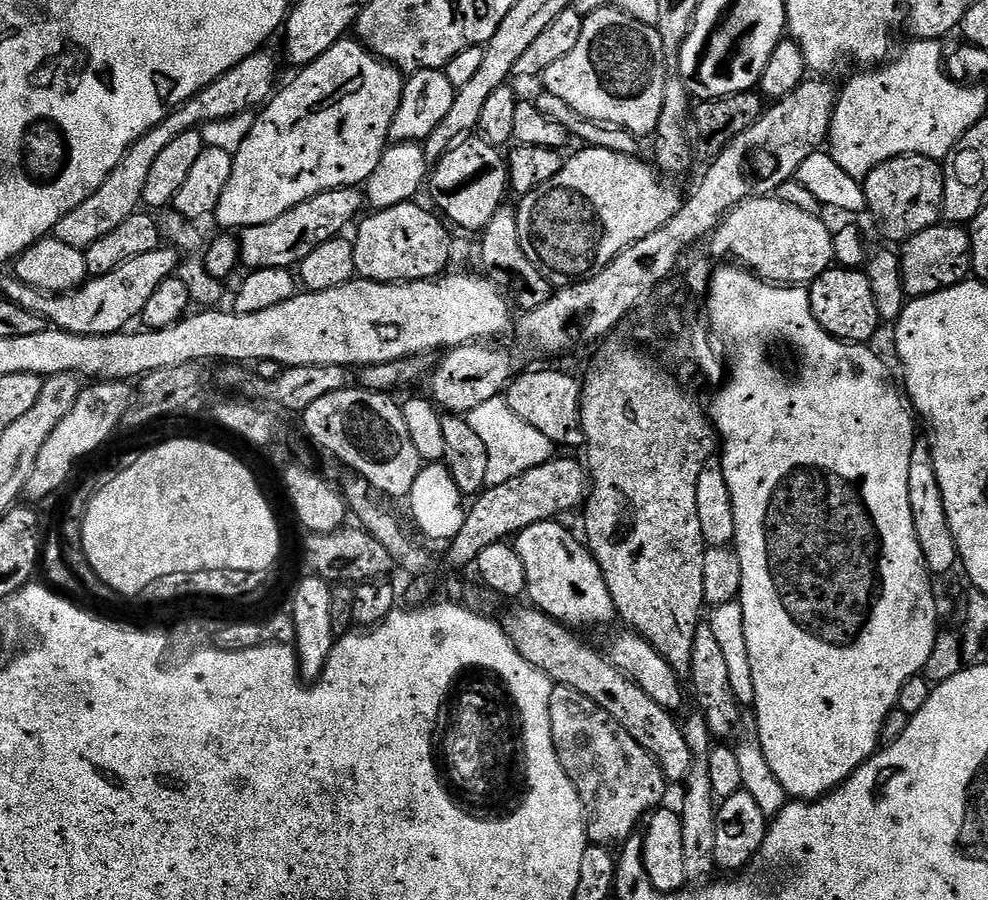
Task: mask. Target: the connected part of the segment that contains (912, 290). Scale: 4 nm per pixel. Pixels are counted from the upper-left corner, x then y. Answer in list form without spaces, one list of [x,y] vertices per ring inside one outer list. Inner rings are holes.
[[[941,222],[935,224],[933,228],[922,230],[922,234],[914,234],[908,240],[903,241],[901,248],[904,249],[899,249],[898,255],[902,266],[905,297],[929,296],[938,290],[946,290],[955,284],[964,283],[972,272],[972,237],[967,227]]]

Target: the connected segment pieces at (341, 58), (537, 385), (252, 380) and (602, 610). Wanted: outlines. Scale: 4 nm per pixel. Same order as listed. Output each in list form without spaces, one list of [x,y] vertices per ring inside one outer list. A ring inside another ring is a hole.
[[[345,38],[297,72],[300,73],[263,105],[246,142],[233,155],[230,182],[226,182],[214,213],[214,220],[224,227],[221,229],[262,226],[262,222],[274,222],[278,214],[286,214],[286,210],[319,192],[363,185],[374,174],[384,149],[389,147],[390,126],[394,114],[398,114],[406,79],[399,68],[385,64],[355,39]]]
[[[544,368],[541,372],[523,372],[507,385],[506,399],[510,410],[514,410],[522,422],[530,422],[534,430],[542,430],[554,446],[560,447],[561,444],[564,448],[579,449],[584,443],[584,431],[580,425],[581,381],[552,368]]]
[[[343,364],[334,366],[294,366],[284,368],[276,380],[263,380],[244,366],[224,366],[220,372],[220,384],[224,388],[241,388],[245,397],[265,405],[275,405],[285,413],[296,412],[303,414],[310,406],[310,402],[318,402],[318,398],[326,398],[326,394],[334,394],[343,388],[351,388],[354,384],[354,372],[351,367]]]
[[[556,520],[526,526],[514,538],[514,547],[522,566],[526,566],[527,599],[540,611],[561,624],[608,624],[617,619],[614,598],[606,586],[604,572],[579,535],[567,532]]]

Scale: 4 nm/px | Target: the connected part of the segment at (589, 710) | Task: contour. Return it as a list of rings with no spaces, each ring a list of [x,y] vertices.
[[[557,684],[550,694],[550,730],[554,734],[554,750],[558,754],[558,762],[562,762],[562,770],[574,782],[584,807],[584,830],[593,844],[620,846],[633,839],[636,827],[653,810],[665,803],[664,795],[670,788],[670,781],[664,777],[664,771],[658,766],[649,752],[618,723],[598,702],[590,702],[586,694],[578,694],[578,690],[570,690],[564,684]]]

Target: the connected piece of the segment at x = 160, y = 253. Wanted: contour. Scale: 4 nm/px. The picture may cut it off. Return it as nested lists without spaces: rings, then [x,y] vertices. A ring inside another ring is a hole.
[[[161,246],[150,254],[138,254],[130,262],[122,262],[110,274],[93,276],[84,281],[73,292],[49,294],[40,292],[22,283],[21,280],[9,278],[4,284],[3,299],[12,300],[34,314],[42,314],[53,329],[79,336],[113,336],[116,332],[125,331],[131,320],[139,321],[144,315],[146,302],[154,295],[154,290],[166,282],[166,278],[177,271],[177,249],[172,246]]]

